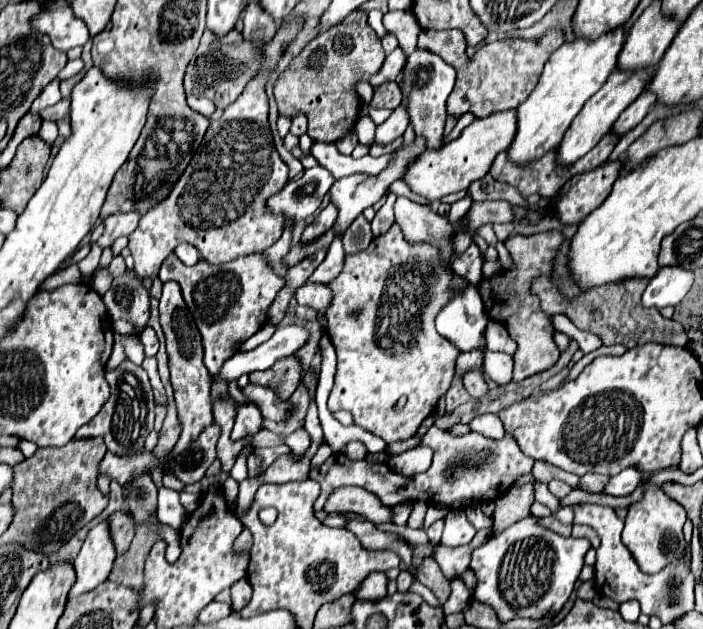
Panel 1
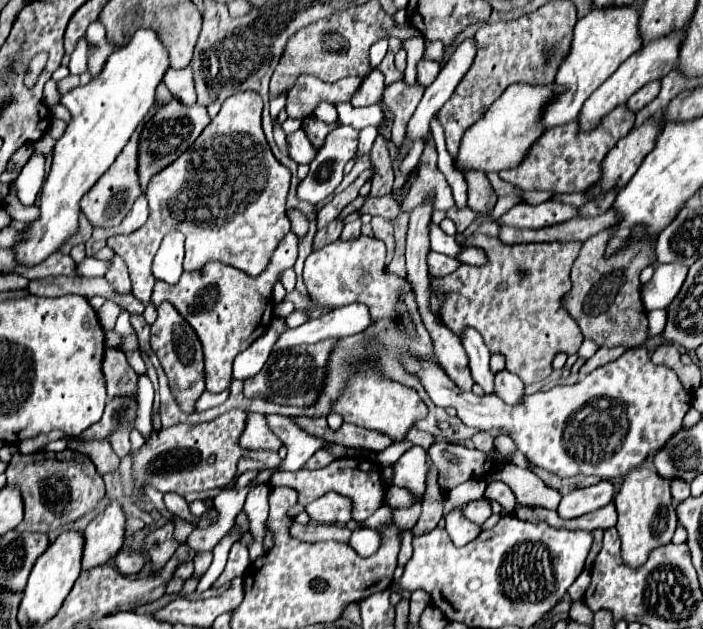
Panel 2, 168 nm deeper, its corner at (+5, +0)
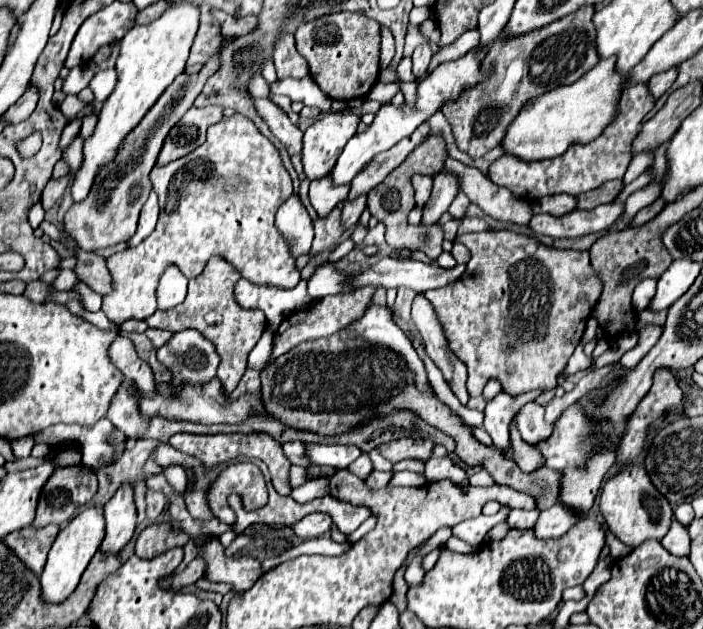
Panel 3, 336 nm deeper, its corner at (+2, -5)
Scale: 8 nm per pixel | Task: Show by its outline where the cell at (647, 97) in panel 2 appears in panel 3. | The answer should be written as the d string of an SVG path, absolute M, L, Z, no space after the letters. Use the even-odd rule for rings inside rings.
M669 69L669 71L663 71L663 73L655 75L655 77L651 77L651 81L647 83L649 93L651 93L655 99L659 99L659 97L673 85L675 77L677 77L677 69Z

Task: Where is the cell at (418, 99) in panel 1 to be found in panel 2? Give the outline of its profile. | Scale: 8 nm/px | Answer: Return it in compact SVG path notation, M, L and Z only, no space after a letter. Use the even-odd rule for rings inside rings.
M422 58L418 64L416 64L416 70L418 70L418 82L426 88L426 86L430 86L430 82L434 82L434 78L438 76L438 72L440 72L440 66L438 66L438 62L434 62L434 60L426 60L426 58Z

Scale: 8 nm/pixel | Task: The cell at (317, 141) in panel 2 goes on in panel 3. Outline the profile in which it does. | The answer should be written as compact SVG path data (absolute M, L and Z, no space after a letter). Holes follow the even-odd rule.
M329 113L321 115L313 125L305 129L303 135L303 167L307 179L325 177L337 157L341 155L345 143L357 133L361 115L349 113Z

